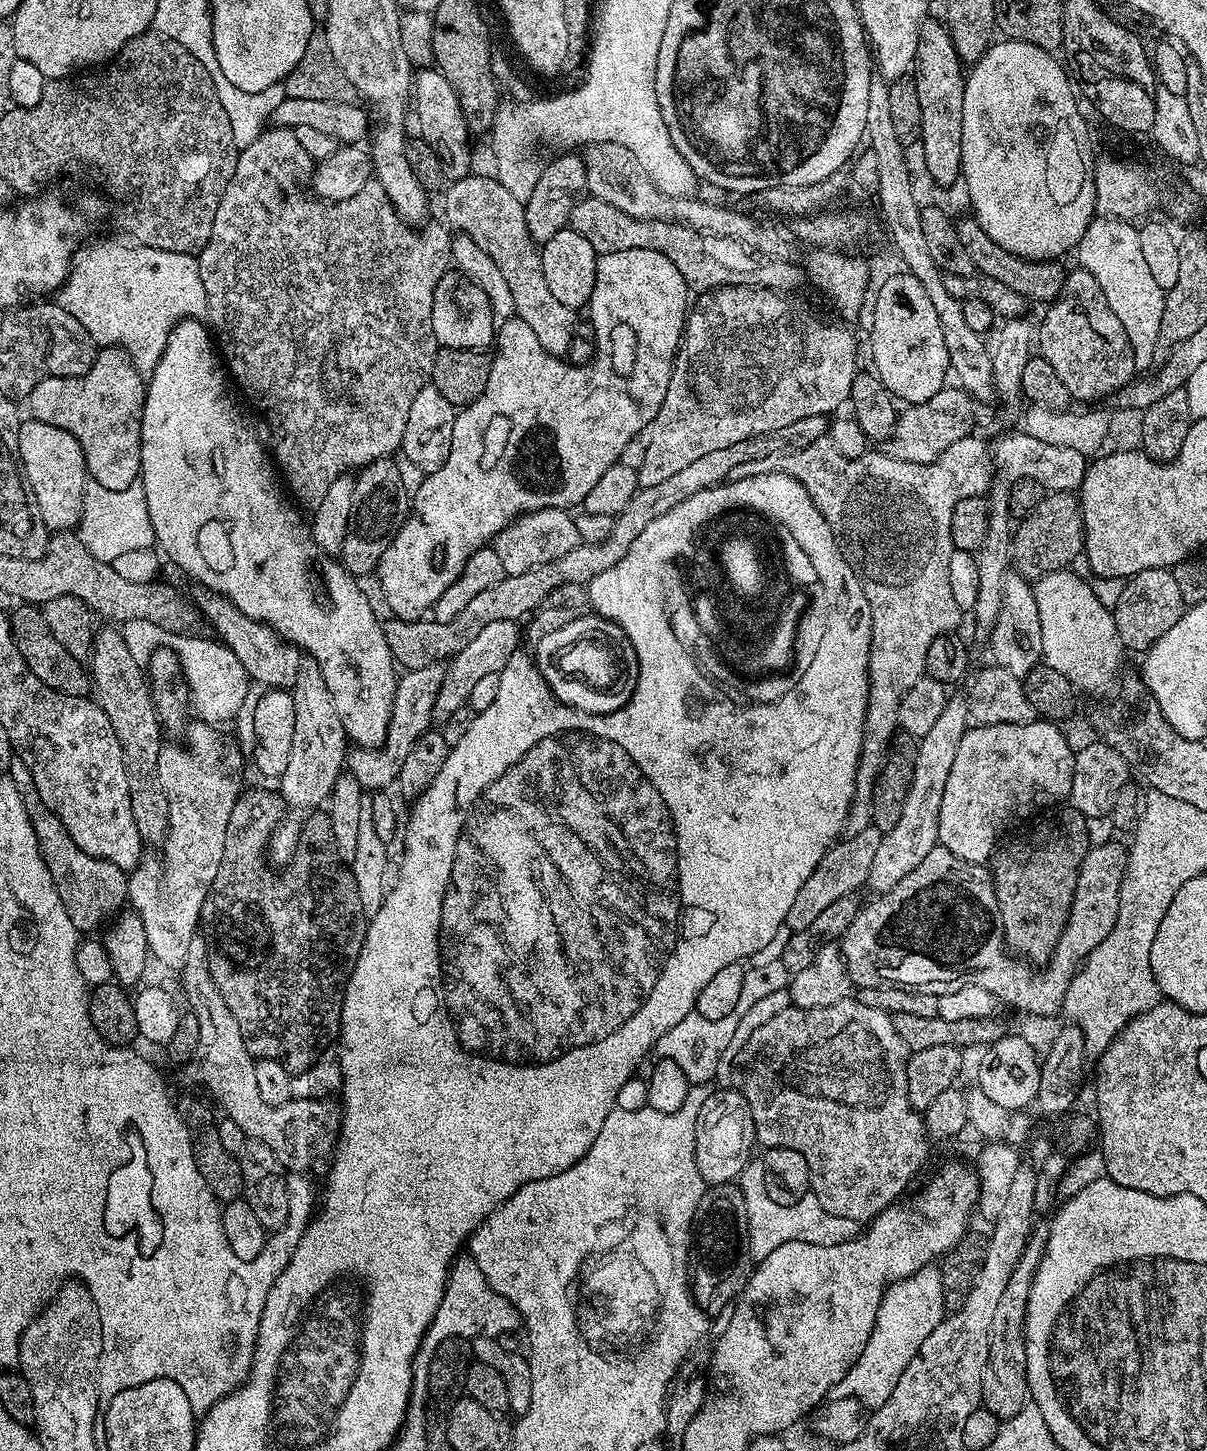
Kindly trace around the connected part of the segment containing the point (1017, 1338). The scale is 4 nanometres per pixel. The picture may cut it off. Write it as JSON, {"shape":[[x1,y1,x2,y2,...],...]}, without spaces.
{"shape":[[1033,1225,1028,1242,1023,1248,1022,1256,1015,1264,1006,1287,1002,1290,990,1324,990,1347,985,1369,982,1372,981,1405,992,1412,999,1420,1005,1420,1018,1414,1028,1402,1028,1375,1026,1374,1026,1350,1024,1322,1026,1306,1029,1304,1030,1286,1034,1274,1045,1254,1049,1227]]}

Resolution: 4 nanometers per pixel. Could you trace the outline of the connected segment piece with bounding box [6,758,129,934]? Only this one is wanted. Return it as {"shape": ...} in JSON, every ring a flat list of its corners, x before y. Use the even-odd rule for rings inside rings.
{"shape":[[13,758,8,761,6,772,30,814,40,853,50,870,50,878,54,878,54,886,62,898,62,906,66,906,66,914,70,914,70,920,77,931,91,933,88,931,104,922,106,924,109,918,115,917,125,907,128,899,129,873,114,866,109,860,99,860,86,854,86,850,76,845,74,838,70,838,66,826,62,826,58,817,42,802,38,786,34,786,34,778,26,762]]}

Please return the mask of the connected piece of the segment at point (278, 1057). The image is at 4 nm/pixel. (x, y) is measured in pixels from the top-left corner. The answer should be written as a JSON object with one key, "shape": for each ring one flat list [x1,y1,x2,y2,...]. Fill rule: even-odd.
{"shape":[[252,788,241,791,240,797,234,802,234,810,230,810,230,822,226,826,226,846,222,850,222,866,218,866,218,874,212,883,212,889,208,891,208,896,204,900,204,905,200,911,200,922,203,935,208,942,208,969,214,978,214,986,225,1000,226,1006,230,1006,230,1014,238,1018,238,1026,242,1030,242,1038,250,1045,250,1051,256,1060,273,1060,278,1062,286,1071,293,1074,305,1072,316,1059,321,1056,327,1048,339,1037,340,1015,344,1005,344,991,348,985,350,974,358,962,358,954,362,950,364,941,364,930,366,927,366,917,362,910,361,899,358,898,358,884,352,877,351,867,340,859,338,846,334,846,334,826,330,826,330,818,327,811,316,810,308,817,309,820,303,822,299,829,297,838,297,848,289,862,283,865,280,877,275,880,268,873,266,863,266,853,269,851,269,844,276,828,285,819,286,805,275,791,267,792,264,788]]}

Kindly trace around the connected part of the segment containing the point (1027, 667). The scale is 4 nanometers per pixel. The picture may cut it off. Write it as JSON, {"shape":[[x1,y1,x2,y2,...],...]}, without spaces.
{"shape":[[1008,574,1004,577,1000,612,996,625,990,629,992,656,995,667,1010,670,1010,674,1026,677,1042,660,1042,626,1038,622,1038,602,1033,585,1023,576]]}

